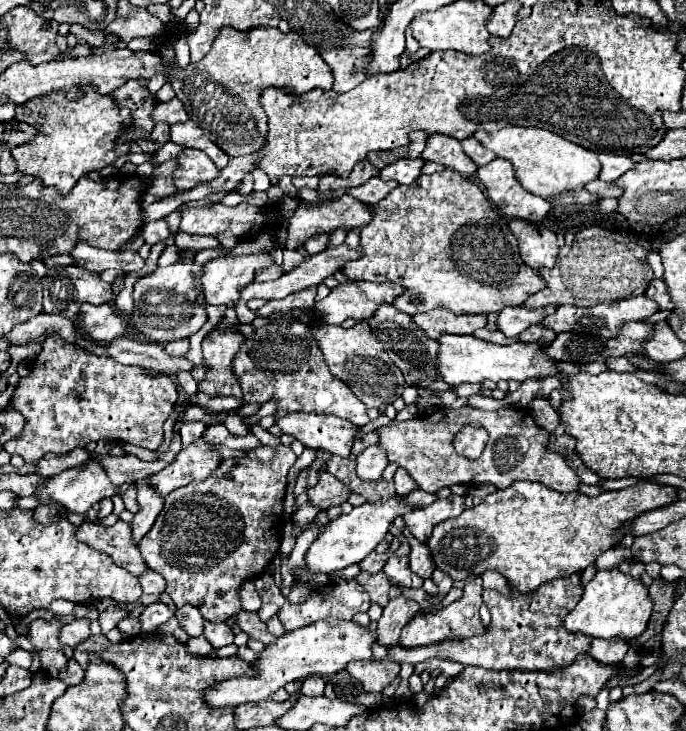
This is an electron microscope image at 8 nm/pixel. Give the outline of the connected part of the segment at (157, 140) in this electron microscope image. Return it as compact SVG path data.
M155 123L153 131L151 131L153 151L161 149L161 147L163 147L167 141L169 141L169 123Z

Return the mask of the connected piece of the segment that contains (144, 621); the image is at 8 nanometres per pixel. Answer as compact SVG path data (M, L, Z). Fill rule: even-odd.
M151 603L143 609L139 623L141 623L141 631L143 633L153 633L159 625L163 625L169 617L173 617L175 613L167 609L165 603Z

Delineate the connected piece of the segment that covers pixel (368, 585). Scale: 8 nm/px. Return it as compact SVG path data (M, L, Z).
M361 571L355 579L369 593L373 603L379 603L381 607L385 607L389 603L389 589L393 585L391 585L391 581L389 581L385 571L379 571L379 573L365 573L365 571Z

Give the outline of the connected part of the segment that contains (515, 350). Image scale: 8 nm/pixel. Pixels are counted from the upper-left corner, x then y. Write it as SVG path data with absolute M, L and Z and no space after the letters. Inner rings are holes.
M439 335L439 355L437 355L437 375L449 383L481 383L483 379L491 381L525 381L537 379L547 375L557 375L559 369L555 367L553 359L545 355L543 345L539 343L511 343L511 345L495 345L483 339L475 339L473 335Z

